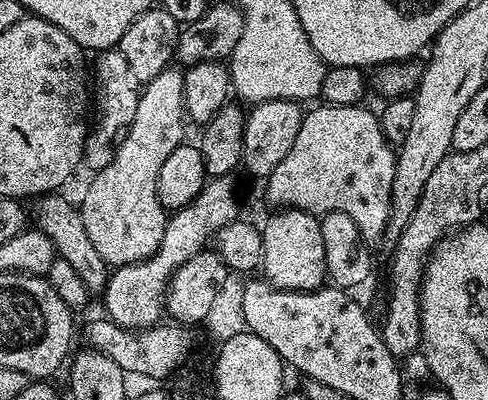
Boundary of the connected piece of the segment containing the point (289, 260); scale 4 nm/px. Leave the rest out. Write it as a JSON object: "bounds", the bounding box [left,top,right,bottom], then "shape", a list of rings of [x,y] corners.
{"bounds":[261,209,326,291],"shape":[[[281,209],[261,227],[264,278],[278,291],[316,291],[326,282],[323,229],[318,216],[309,211]]]}

